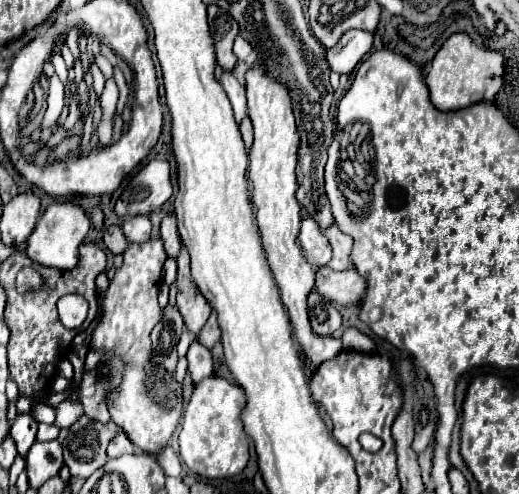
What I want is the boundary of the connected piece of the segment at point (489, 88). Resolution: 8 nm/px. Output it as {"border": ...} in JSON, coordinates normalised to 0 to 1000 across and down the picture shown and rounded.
{"border":[[[877,67],[842,103],[819,152],[819,168],[827,176],[830,209],[846,225],[881,225],[927,204],[950,204],[969,172],[969,148],[969,111],[961,103],[919,95],[900,67]]]}

